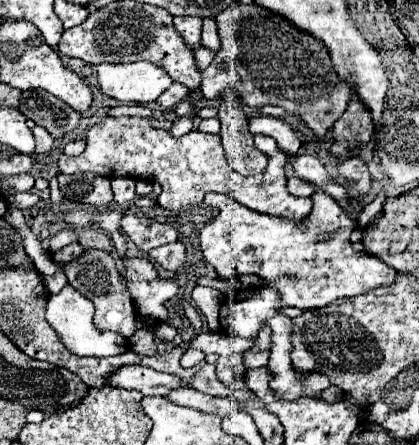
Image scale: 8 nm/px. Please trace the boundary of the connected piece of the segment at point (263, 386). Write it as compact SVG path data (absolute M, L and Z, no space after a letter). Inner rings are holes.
M268 368L248 370L248 372L246 372L246 382L248 382L248 388L250 388L260 400L264 400L264 404L270 404L270 402L276 402L276 400L278 400L278 398L274 396L274 390L270 388L272 374L270 374Z

